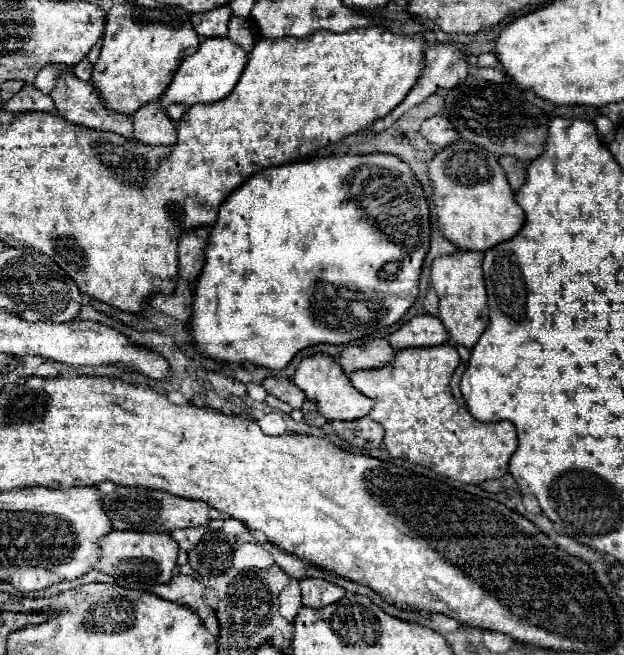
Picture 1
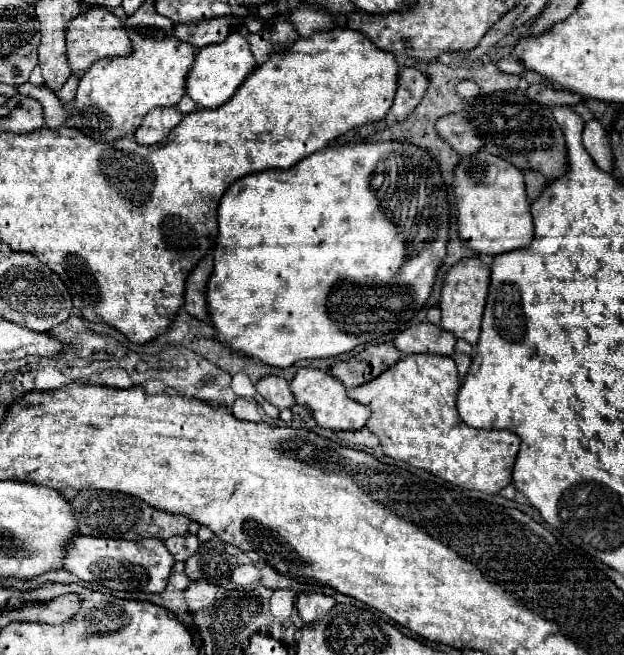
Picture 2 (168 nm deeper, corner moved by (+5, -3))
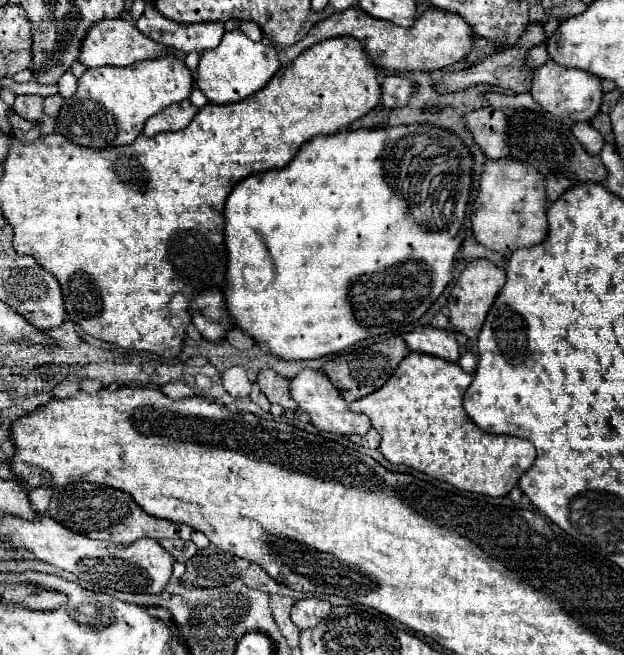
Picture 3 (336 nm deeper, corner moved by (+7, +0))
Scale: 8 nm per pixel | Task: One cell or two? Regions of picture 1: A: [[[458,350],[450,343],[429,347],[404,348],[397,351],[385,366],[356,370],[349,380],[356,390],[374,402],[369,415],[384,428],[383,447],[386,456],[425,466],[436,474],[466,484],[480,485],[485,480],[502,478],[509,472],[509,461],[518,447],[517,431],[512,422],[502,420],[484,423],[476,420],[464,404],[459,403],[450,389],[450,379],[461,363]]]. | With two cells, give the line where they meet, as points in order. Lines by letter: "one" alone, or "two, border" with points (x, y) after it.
A: one

